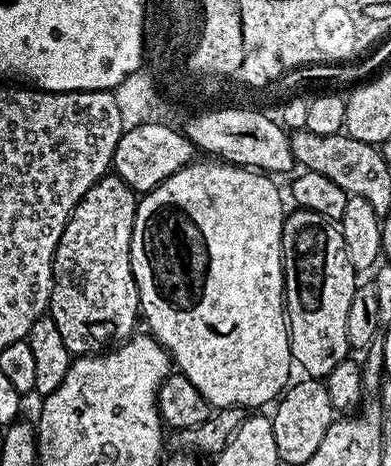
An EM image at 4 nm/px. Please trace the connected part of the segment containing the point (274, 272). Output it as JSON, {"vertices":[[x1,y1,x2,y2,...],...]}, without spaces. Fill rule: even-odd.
{"vertices":[[200,158,187,164,182,170,170,174,151,192,139,197,136,217,132,227,132,273,140,295,140,310,143,323,148,323,147,331,168,351,169,357,178,369,179,375,190,378,213,408,238,407,245,410,260,410,263,404,271,405,289,387,288,375,294,372,292,344,288,341,288,317,284,311,284,259,282,258,282,226,286,215,284,200,276,189,271,175,227,162,217,162,212,158]]}

